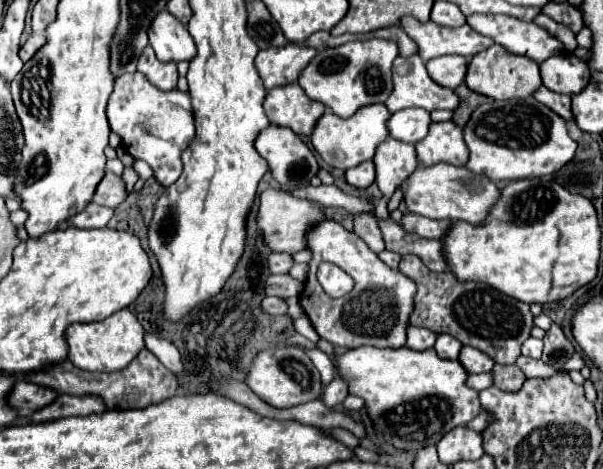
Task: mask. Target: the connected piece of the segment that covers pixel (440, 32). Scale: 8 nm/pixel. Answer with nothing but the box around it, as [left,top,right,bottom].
[401,17,493,61]

